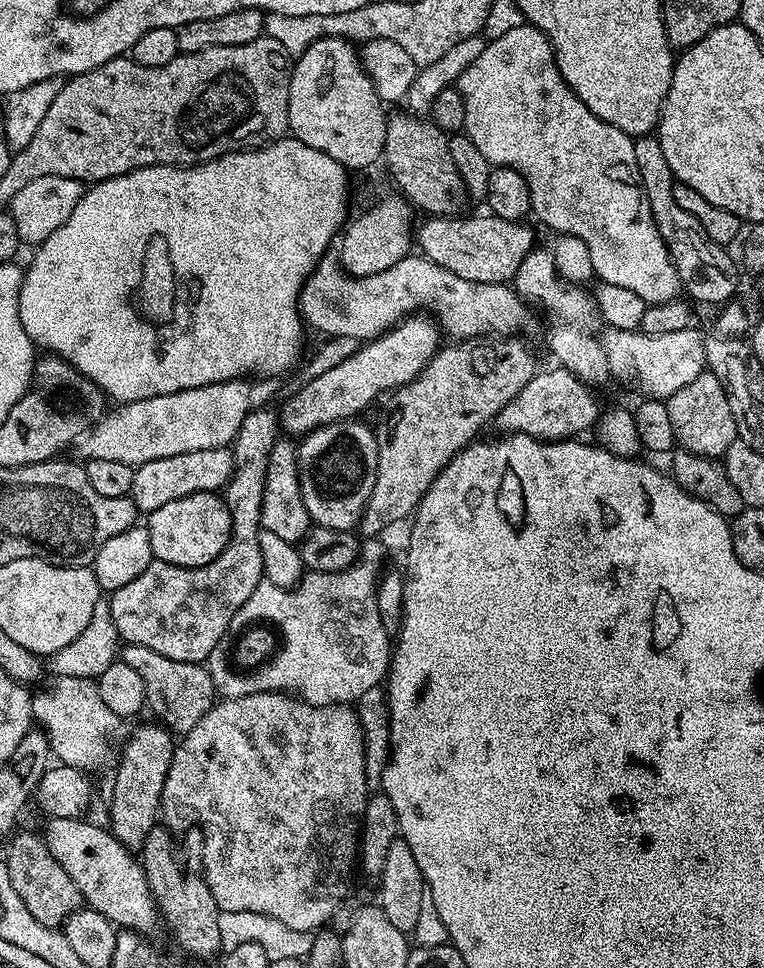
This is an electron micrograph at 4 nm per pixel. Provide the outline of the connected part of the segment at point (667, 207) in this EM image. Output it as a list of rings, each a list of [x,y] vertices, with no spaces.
[[[659,135],[637,136],[632,145],[634,162],[638,162],[638,174],[644,193],[650,202],[658,234],[662,234],[662,242],[666,242],[666,250],[678,270],[681,289],[685,293],[689,292],[687,295],[697,305],[700,303],[723,306],[729,303],[736,292],[736,264],[728,253],[731,251],[725,245],[715,244],[706,234],[706,230],[702,230],[702,222],[698,222],[694,214],[686,214],[686,210],[678,206],[677,200],[674,199],[674,186],[678,181],[672,175],[670,162],[666,162],[666,154],[662,154]]]

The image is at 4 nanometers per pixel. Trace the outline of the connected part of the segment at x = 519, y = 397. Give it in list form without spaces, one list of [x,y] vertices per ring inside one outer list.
[[[552,366],[549,372],[544,370],[537,371],[534,378],[530,378],[530,382],[526,382],[526,386],[522,386],[522,390],[518,390],[518,394],[514,394],[514,398],[510,398],[510,402],[506,402],[506,406],[502,406],[502,410],[496,415],[495,427],[500,427],[501,433],[518,433],[533,436],[535,440],[551,442],[554,440],[571,440],[579,437],[580,432],[595,429],[601,415],[602,407],[596,401],[596,396],[591,387],[585,384],[583,380],[577,378],[573,372],[568,372],[565,368]]]

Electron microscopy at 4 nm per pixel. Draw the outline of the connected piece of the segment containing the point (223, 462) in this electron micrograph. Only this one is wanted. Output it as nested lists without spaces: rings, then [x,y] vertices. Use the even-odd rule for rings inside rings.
[[[227,447],[193,450],[137,467],[130,495],[137,509],[147,514],[158,510],[158,506],[166,506],[166,502],[174,502],[174,498],[186,498],[195,492],[219,493],[231,476],[232,454]]]

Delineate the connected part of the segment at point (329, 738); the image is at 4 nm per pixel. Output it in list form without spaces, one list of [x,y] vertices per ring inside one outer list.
[[[284,690],[255,692],[242,698],[220,700],[194,726],[194,730],[183,733],[184,740],[172,750],[170,770],[166,784],[162,786],[160,816],[163,827],[181,834],[197,824],[204,831],[204,872],[202,879],[210,886],[214,902],[221,912],[253,912],[270,918],[278,918],[293,930],[315,933],[329,923],[338,904],[349,895],[348,883],[352,880],[352,867],[358,864],[360,830],[366,810],[370,789],[366,782],[364,761],[364,735],[355,711],[343,704],[308,704]]]

